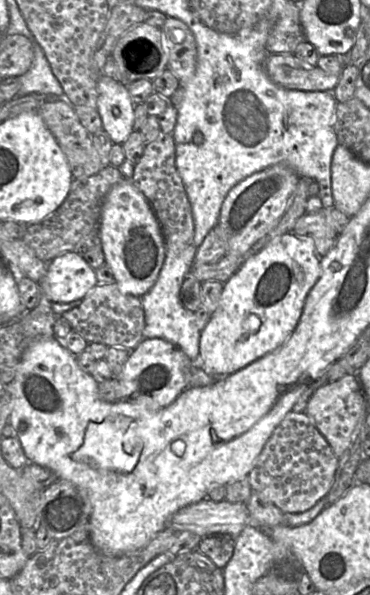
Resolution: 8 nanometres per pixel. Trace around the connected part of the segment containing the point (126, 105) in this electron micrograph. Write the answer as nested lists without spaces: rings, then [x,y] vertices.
[[[102,74],[97,80],[97,111],[103,130],[115,144],[123,144],[134,131],[134,106],[136,105],[121,82]]]

